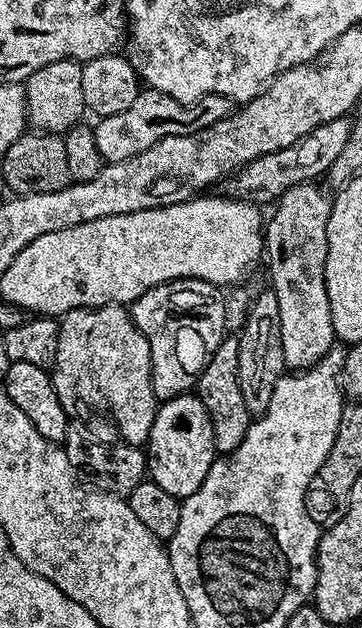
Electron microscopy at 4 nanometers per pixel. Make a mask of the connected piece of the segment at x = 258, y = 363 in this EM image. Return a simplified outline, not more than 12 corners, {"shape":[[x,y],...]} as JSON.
{"shape":[[257,295],[239,334],[238,383],[253,418],[286,372],[278,295]]}

